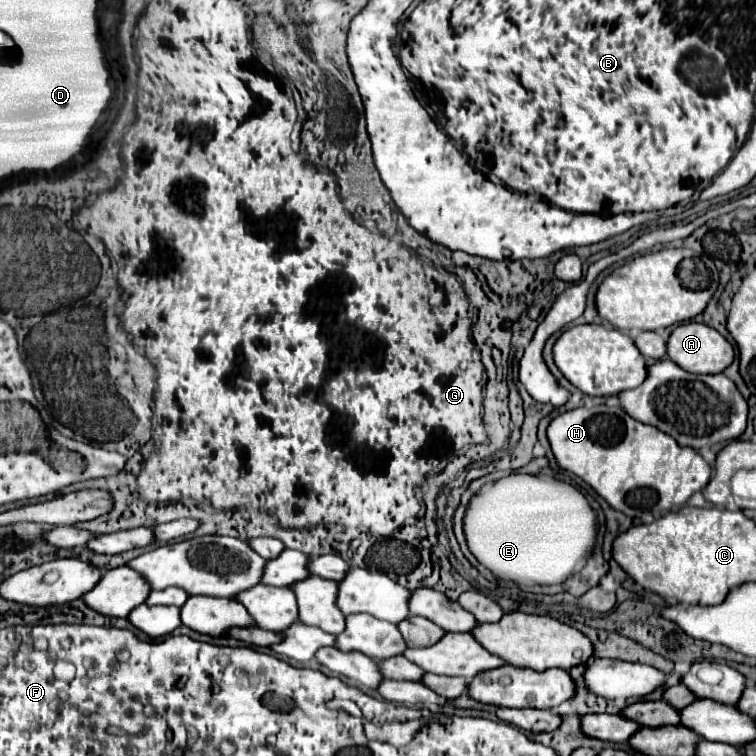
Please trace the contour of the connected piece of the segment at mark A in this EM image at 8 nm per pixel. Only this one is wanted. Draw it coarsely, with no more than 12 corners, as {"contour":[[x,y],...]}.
{"contour":[[681,323],[667,357],[689,373],[721,373],[731,343],[705,323]]}

